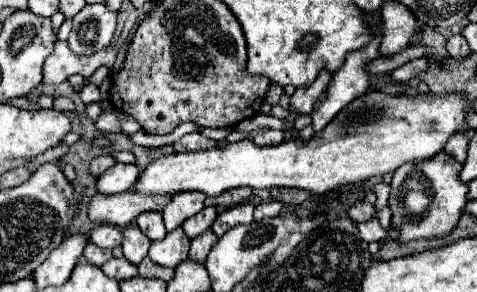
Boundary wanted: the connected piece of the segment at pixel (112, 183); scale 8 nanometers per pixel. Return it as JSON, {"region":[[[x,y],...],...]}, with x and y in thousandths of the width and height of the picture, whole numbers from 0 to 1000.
{"region":[[[237,562],[229,582],[220,582],[203,610],[203,651],[212,664],[262,658],[287,623],[291,596],[296,596],[296,582],[287,562]]]}

